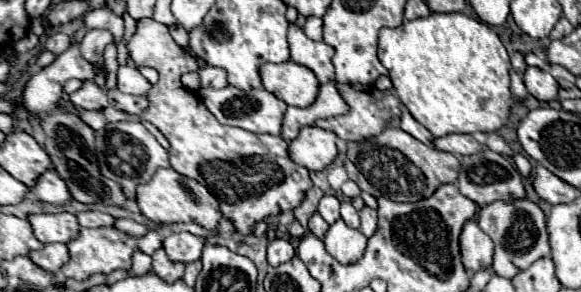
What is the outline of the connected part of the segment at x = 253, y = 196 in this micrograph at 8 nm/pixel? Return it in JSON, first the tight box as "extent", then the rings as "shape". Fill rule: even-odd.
{"extent":[127,18,313,236],"shape":[[[151,18],[137,22],[137,32],[127,50],[137,66],[151,66],[159,72],[159,82],[151,86],[149,106],[139,120],[147,120],[161,130],[169,142],[171,166],[211,190],[219,200],[221,214],[233,222],[239,236],[251,236],[259,220],[295,210],[305,200],[307,190],[313,186],[309,170],[289,158],[289,144],[281,136],[255,134],[217,122],[201,96],[181,84],[181,74],[199,70],[199,66],[191,54],[173,42],[167,26]]]}

